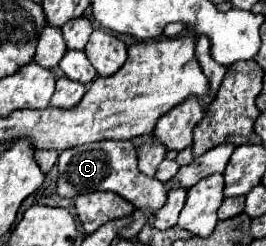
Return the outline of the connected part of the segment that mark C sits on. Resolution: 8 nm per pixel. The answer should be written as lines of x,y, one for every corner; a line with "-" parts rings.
93,142
77,148
67,148
57,158
57,170
57,194
61,198
75,198
97,190
109,190
127,198
135,208
141,208
149,218
153,218
153,214
167,200
163,182
139,172
137,148
133,146
133,142

